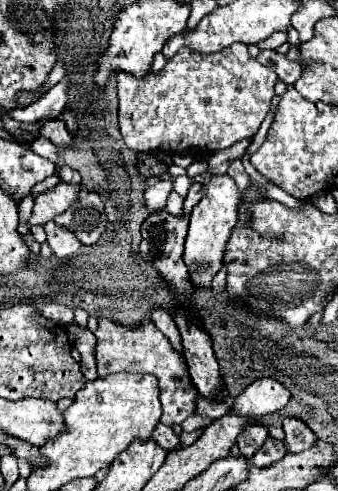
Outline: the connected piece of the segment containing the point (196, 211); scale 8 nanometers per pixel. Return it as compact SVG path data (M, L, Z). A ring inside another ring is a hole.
M225 174L225 176L215 176L209 184L203 188L203 198L199 204L193 208L189 216L189 230L185 238L185 254L183 260L189 266L191 280L197 288L209 290L211 280L223 266L223 252L225 252L225 242L231 236L231 228L237 222L237 208L239 208L241 196L235 186L235 182Z

